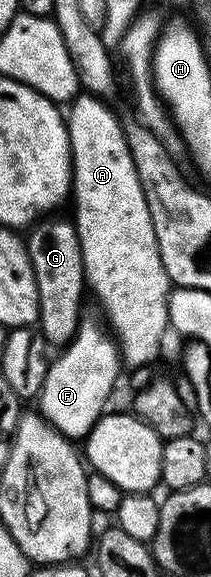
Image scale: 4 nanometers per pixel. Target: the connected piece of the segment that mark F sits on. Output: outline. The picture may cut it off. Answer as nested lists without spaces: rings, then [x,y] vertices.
[[[80,323],[75,339],[47,366],[45,386],[39,391],[37,408],[41,415],[72,442],[82,441],[104,415],[107,399],[115,388],[121,369],[120,351],[106,327]]]

